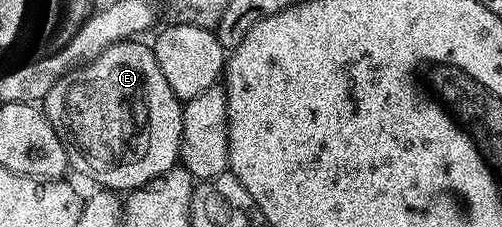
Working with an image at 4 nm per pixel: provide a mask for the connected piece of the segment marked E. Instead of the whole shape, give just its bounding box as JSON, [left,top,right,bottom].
[43,41,183,193]

